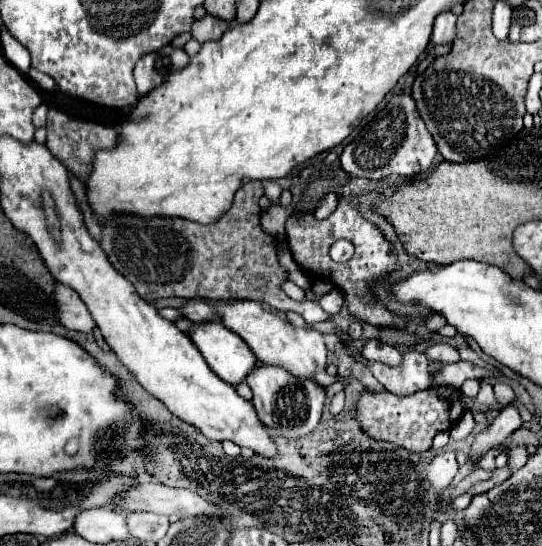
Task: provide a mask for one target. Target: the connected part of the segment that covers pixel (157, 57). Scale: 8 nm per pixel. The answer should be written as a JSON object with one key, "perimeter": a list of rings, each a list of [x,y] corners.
{"perimeter":[[[173,45],[143,55],[135,65],[135,83],[139,97],[145,97],[155,87],[159,87],[171,73],[181,71],[187,65],[189,65],[189,55]]]}

